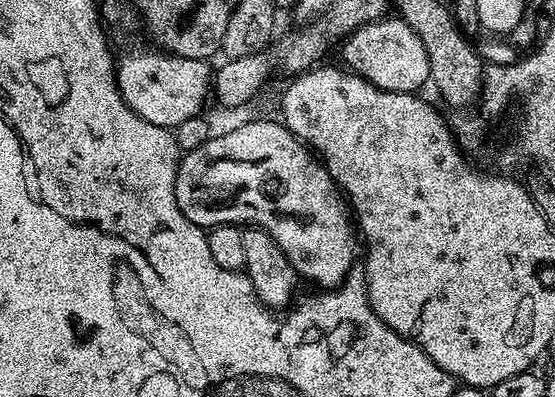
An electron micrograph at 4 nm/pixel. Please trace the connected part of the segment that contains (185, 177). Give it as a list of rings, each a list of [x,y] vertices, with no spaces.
[[[283,121],[276,122],[244,122],[241,126],[236,126],[233,130],[228,130],[225,134],[209,136],[206,144],[198,148],[187,151],[181,157],[176,168],[176,199],[178,208],[193,224],[201,228],[211,228],[222,225],[236,226],[239,228],[256,227],[265,230],[273,238],[278,248],[286,254],[286,260],[290,260],[292,267],[296,269],[297,275],[301,279],[309,278],[316,285],[316,288],[324,290],[335,290],[336,287],[344,285],[348,274],[352,270],[352,261],[358,258],[358,238],[354,233],[354,222],[350,217],[350,206],[346,201],[341,189],[336,181],[330,176],[330,172],[324,167],[323,162],[309,147],[305,146],[299,138],[295,138],[292,133],[284,126]]]

